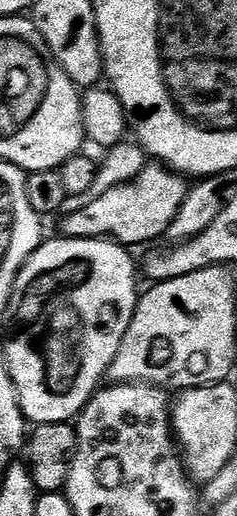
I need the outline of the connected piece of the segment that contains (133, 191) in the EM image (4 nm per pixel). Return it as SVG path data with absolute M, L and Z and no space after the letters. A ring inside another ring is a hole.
M159 163L146 164L135 180L108 189L82 210L62 216L60 232L69 238L103 237L126 247L147 243L168 232L186 198L188 186L186 178L174 170Z

